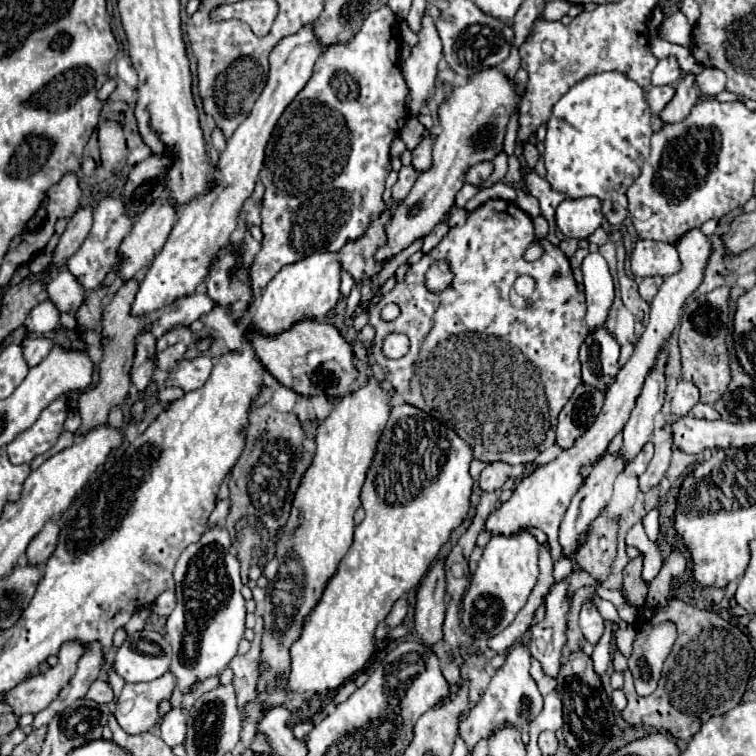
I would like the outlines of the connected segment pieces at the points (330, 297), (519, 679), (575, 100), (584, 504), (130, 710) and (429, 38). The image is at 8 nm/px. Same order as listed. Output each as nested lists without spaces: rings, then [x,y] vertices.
[[[312,253],[296,263],[290,263],[278,271],[278,275],[264,287],[260,301],[250,309],[250,319],[254,319],[254,327],[262,327],[262,331],[286,331],[294,319],[302,319],[302,315],[314,315],[314,319],[324,319],[326,313],[336,305],[340,297],[340,263],[336,253]]]
[[[520,639],[514,643],[512,651],[506,655],[506,661],[496,669],[496,675],[492,677],[486,693],[482,695],[480,703],[476,707],[472,707],[468,719],[460,725],[462,731],[462,739],[468,743],[468,747],[472,749],[482,737],[488,737],[490,731],[494,731],[494,727],[500,727],[504,721],[512,721],[514,725],[522,727],[528,721],[532,721],[538,711],[542,711],[542,695],[534,683],[534,679],[530,677],[528,669],[530,669],[530,649],[520,643]]]
[[[604,71],[578,81],[554,105],[548,121],[546,181],[570,199],[588,195],[608,199],[614,191],[624,193],[650,155],[650,117],[644,89],[624,73]]]
[[[618,451],[614,453],[606,453],[592,469],[592,473],[586,477],[584,485],[578,489],[578,493],[574,495],[564,519],[562,519],[562,525],[560,525],[560,545],[562,545],[562,553],[564,555],[570,555],[572,551],[576,551],[576,547],[580,545],[580,541],[584,539],[588,527],[590,527],[590,521],[594,521],[598,517],[598,513],[608,505],[610,497],[612,497],[612,485],[614,485],[614,479],[622,473],[624,469],[624,459]]]
[[[170,671],[148,683],[124,685],[114,705],[114,715],[120,727],[130,735],[138,735],[156,727],[156,723],[160,721],[158,705],[160,701],[168,699],[174,689],[176,683]]]
[[[424,15],[422,31],[418,33],[418,39],[420,41],[412,47],[408,59],[402,63],[402,75],[408,85],[406,107],[412,117],[416,117],[420,113],[420,109],[424,107],[428,93],[434,87],[436,67],[442,59],[440,35],[438,35],[430,15]]]

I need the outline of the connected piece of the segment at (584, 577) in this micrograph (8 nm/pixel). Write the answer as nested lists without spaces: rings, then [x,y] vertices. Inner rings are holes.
[[[576,567],[574,573],[572,573],[568,579],[570,579],[570,587],[574,587],[574,591],[580,589],[580,587],[596,584],[596,580],[592,579],[592,577],[590,577],[584,569],[580,569],[580,567]]]

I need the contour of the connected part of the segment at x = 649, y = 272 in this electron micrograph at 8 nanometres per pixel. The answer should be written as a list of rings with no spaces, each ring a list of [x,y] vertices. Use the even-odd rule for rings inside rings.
[[[638,239],[632,251],[632,273],[636,277],[652,277],[652,275],[674,275],[680,267],[678,251],[670,243]]]

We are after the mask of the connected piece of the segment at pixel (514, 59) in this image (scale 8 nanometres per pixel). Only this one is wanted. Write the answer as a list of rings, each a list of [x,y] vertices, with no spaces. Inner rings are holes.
[[[510,45],[510,55],[508,55],[508,59],[502,61],[500,67],[502,67],[502,71],[506,71],[508,77],[514,77],[516,71],[520,69],[520,55],[518,55],[518,49],[514,45]]]

